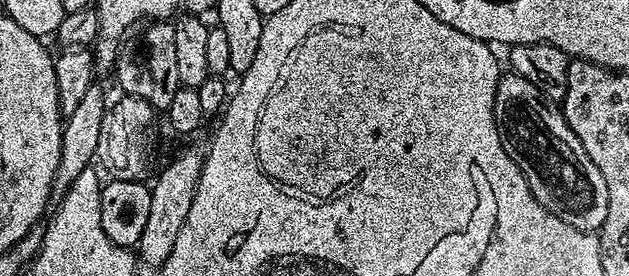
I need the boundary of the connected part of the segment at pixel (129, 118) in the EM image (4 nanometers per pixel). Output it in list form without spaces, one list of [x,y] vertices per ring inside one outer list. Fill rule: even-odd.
[[[123,95],[108,106],[102,117],[98,158],[112,169],[110,176],[117,180],[141,181],[151,165],[157,147],[158,114],[147,101]]]

